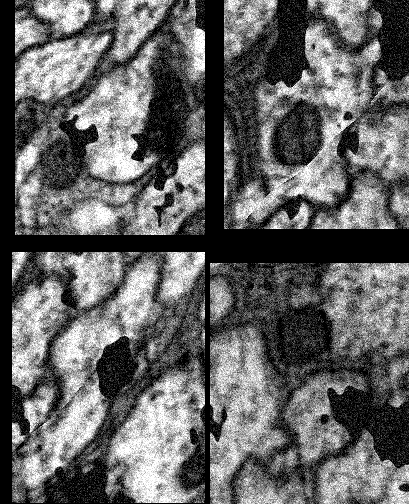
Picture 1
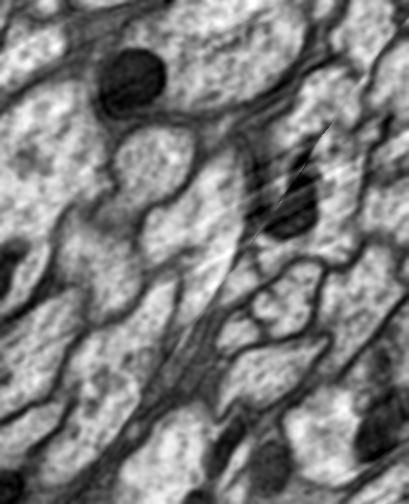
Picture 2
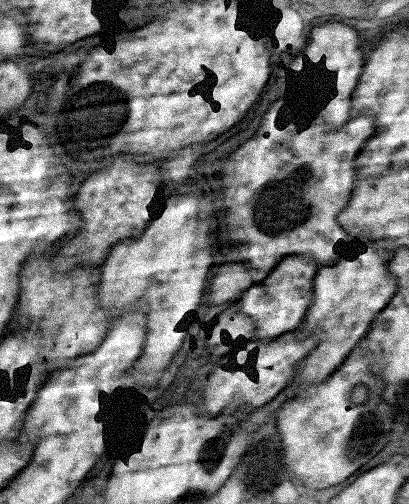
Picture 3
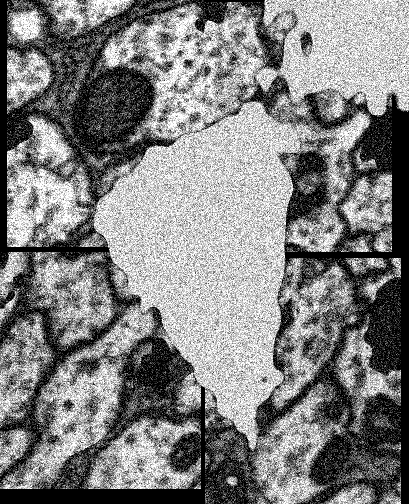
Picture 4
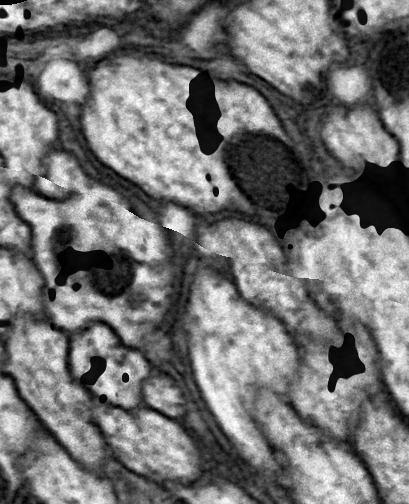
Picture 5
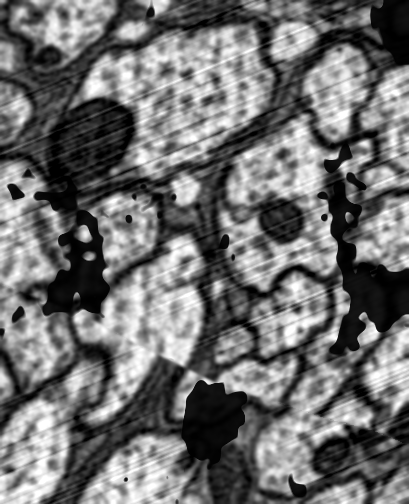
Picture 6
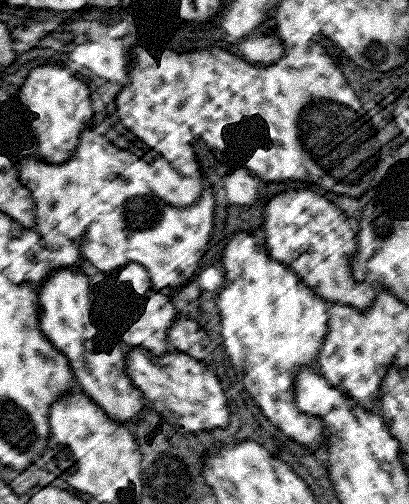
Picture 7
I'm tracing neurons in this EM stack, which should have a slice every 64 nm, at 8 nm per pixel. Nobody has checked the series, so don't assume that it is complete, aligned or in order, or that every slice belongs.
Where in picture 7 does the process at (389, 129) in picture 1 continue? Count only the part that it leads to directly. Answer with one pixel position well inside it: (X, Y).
(11, 261)

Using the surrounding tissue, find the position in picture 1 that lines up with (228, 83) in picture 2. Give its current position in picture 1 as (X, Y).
(394, 334)

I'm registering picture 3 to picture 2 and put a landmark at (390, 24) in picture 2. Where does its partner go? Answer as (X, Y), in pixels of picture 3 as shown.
(354, 51)

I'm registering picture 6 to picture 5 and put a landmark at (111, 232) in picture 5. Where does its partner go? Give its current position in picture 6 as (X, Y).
(282, 177)

